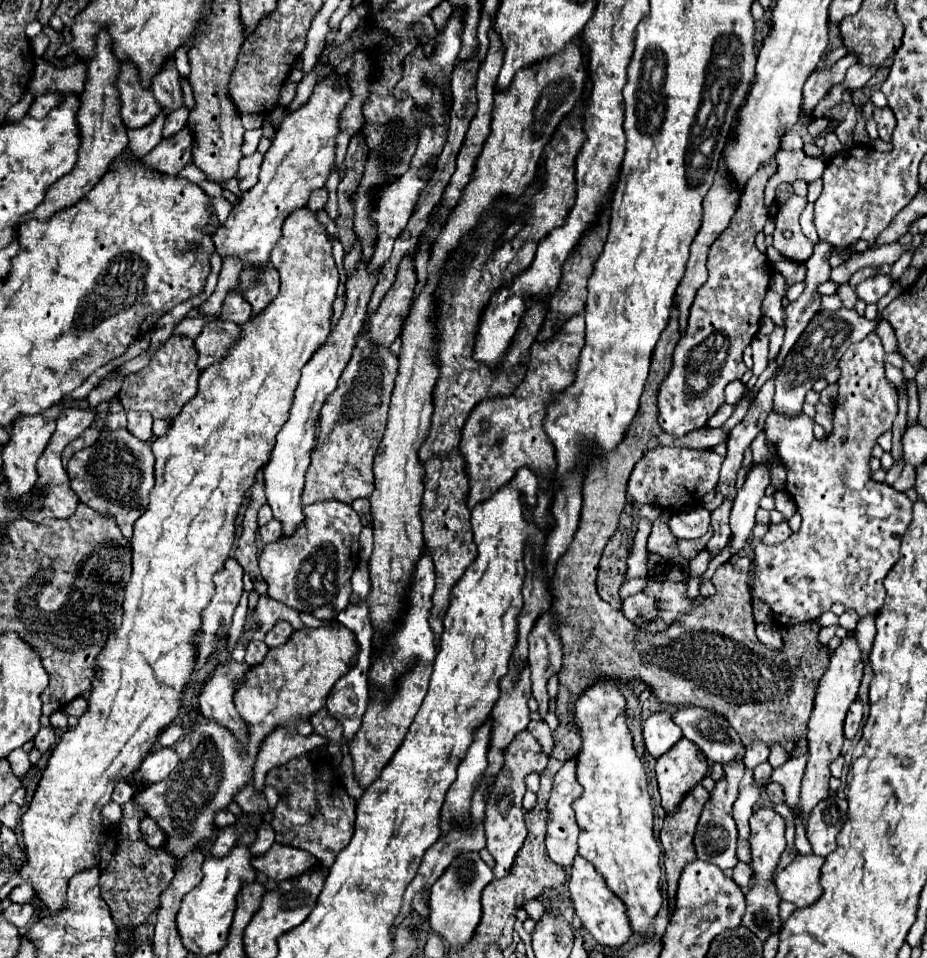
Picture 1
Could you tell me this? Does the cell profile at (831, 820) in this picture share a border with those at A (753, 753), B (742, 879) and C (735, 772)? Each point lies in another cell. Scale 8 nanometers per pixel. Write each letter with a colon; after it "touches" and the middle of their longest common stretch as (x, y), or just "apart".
A: apart
B: apart
C: apart

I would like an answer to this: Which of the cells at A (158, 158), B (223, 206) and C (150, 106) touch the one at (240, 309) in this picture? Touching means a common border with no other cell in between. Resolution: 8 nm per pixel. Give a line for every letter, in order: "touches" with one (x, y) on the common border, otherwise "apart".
A: apart
B: apart
C: apart

